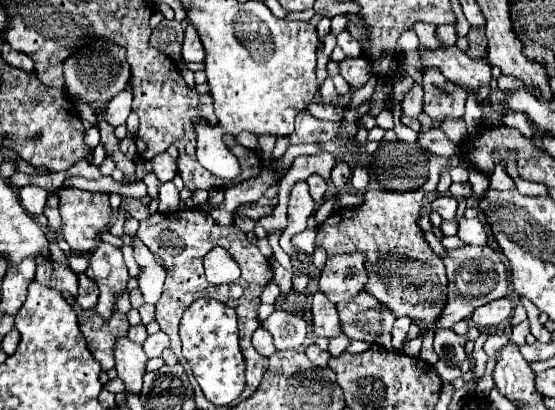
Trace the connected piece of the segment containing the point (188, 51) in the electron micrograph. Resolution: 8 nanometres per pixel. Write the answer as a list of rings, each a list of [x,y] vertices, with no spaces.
[[[194,25],[186,27],[184,45],[182,45],[182,59],[194,61],[194,63],[204,63],[204,45],[202,45],[200,35],[196,33]]]

